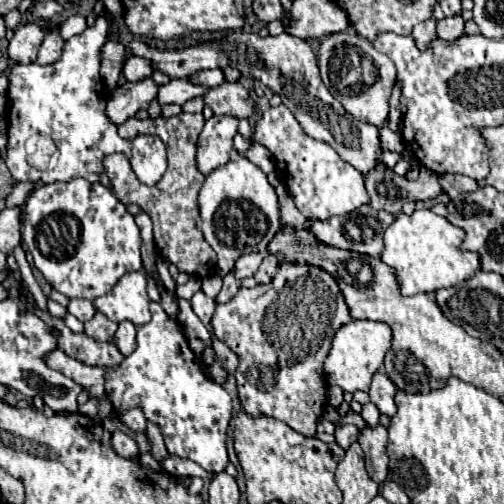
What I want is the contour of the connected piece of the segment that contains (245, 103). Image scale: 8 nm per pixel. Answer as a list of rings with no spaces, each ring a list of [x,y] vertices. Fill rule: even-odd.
[[[224,82],[212,88],[204,96],[204,104],[210,106],[216,116],[232,116],[238,120],[250,118],[256,108],[256,102],[240,82]]]

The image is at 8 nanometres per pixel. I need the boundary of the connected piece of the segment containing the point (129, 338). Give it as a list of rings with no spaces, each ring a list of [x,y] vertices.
[[[120,322],[114,334],[114,344],[124,356],[128,356],[128,352],[134,352],[136,350],[136,326],[132,322]]]

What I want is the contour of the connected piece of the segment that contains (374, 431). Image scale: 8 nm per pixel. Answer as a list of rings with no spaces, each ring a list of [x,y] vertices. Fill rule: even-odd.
[[[350,414],[348,418],[352,424],[356,424],[362,432],[360,432],[360,440],[358,444],[364,450],[364,460],[366,460],[366,470],[368,476],[382,484],[388,476],[388,456],[386,456],[386,442],[388,442],[388,432],[384,426],[376,426],[376,428],[366,428],[364,420],[360,418],[360,414]]]

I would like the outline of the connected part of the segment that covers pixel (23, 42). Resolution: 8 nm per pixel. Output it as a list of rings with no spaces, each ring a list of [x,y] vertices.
[[[35,22],[20,24],[14,32],[14,38],[10,40],[10,46],[8,46],[10,60],[14,60],[18,64],[34,62],[38,48],[40,48],[48,30]]]

